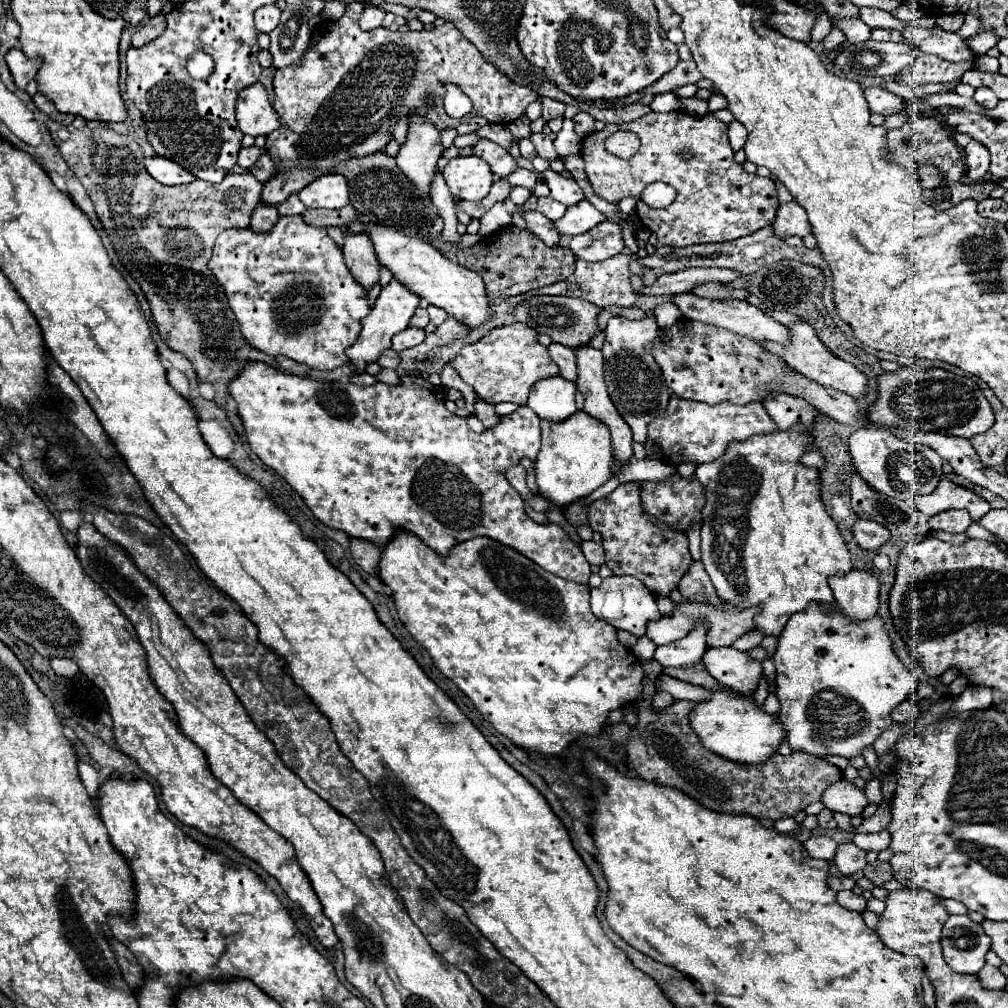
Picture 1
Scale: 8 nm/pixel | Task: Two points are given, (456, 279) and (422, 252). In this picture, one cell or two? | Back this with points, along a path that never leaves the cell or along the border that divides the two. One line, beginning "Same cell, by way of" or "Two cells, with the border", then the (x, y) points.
Same cell, by way of (435, 274)

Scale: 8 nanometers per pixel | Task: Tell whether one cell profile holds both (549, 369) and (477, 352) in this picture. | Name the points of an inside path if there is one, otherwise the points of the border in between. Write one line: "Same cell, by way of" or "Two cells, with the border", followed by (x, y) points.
Same cell, by way of (537, 372), (528, 361)

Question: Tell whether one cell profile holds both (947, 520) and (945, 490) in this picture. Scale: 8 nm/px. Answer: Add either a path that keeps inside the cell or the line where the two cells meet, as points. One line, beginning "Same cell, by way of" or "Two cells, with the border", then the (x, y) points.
Two cells, with the border (932, 517), (934, 515), (940, 514), (942, 511), (965, 509), (970, 514), (970, 517), (972, 518), (973, 522)

